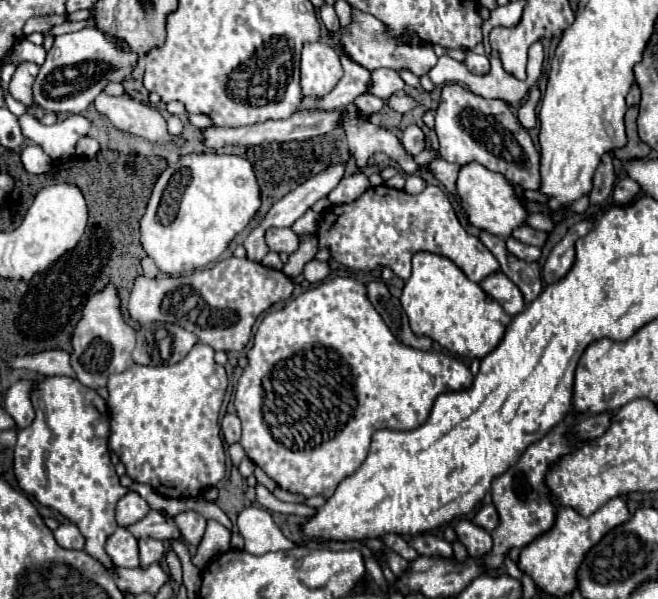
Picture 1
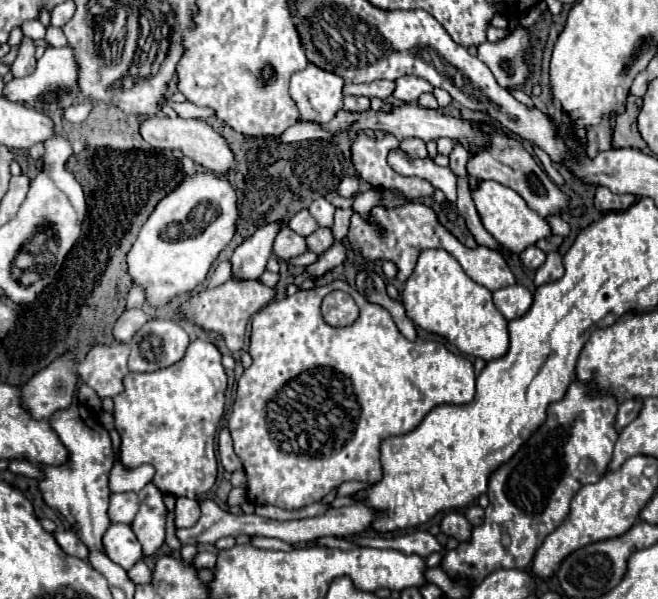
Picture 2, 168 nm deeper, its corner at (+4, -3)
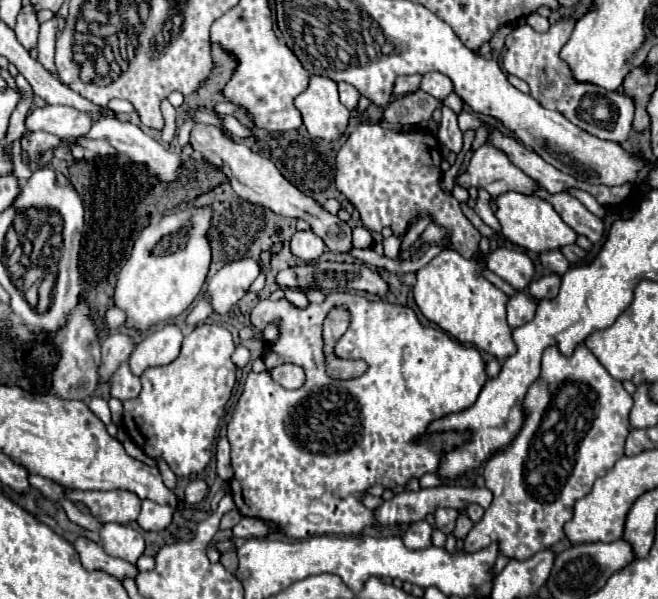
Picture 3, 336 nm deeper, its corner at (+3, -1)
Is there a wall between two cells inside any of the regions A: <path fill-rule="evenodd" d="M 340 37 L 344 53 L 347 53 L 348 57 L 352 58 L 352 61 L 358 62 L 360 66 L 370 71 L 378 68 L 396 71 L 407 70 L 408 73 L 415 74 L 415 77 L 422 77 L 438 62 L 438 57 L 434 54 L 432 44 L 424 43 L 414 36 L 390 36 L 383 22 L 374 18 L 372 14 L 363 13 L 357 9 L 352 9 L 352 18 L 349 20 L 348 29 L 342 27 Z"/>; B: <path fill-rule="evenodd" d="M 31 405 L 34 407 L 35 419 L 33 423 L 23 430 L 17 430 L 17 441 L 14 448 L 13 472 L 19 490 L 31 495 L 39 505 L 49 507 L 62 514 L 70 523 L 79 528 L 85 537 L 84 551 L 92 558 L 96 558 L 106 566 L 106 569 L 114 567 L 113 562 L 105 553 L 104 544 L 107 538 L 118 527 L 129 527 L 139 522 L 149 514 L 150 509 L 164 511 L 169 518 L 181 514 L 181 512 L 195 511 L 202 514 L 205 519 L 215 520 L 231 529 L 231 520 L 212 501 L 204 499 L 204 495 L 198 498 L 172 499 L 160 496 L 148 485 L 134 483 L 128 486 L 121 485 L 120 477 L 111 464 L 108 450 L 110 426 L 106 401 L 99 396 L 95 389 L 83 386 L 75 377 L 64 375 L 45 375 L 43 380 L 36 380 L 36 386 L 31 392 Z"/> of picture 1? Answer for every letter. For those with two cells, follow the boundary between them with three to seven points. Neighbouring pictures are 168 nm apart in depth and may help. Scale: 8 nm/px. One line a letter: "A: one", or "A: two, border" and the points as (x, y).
A: one
B: two, border (150, 508), (136, 491), (127, 491), (115, 504), (115, 520), (118, 526)

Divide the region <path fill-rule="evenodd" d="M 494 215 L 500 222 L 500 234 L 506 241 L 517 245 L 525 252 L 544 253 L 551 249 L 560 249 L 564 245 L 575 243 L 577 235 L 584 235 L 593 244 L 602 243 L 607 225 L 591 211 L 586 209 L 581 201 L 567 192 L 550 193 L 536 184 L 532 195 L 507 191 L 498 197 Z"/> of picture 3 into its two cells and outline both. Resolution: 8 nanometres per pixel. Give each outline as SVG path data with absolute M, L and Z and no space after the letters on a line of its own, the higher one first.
M536 184L533 194L548 201L566 225L570 226L577 235L584 235L593 244L602 243L607 225L591 211L586 209L581 201L567 192L550 193Z
M518 191L502 193L502 195L494 198L494 201L496 201L494 215L500 222L500 227L502 227L500 234L506 241L517 245L525 252L544 253L544 251L559 250L564 245L575 243L577 233L564 223L548 201L535 197L534 194L527 195Z

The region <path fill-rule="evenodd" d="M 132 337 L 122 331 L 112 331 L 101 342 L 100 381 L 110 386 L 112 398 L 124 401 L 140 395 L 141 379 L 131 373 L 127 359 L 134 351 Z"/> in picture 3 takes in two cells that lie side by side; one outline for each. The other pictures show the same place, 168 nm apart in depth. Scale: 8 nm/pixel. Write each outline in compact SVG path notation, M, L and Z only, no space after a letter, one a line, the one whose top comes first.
M112 331L101 342L101 363L99 367L100 381L107 382L109 375L119 367L119 363L127 362L134 351L132 337L122 331Z
M128 362L119 363L116 371L109 375L107 383L110 386L110 396L120 401L135 399L140 395L141 379L131 373Z

